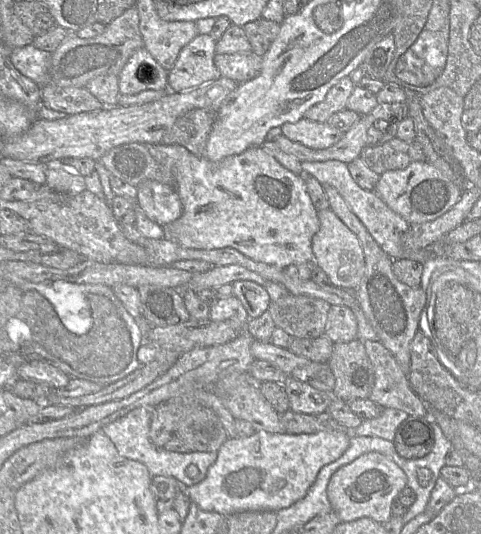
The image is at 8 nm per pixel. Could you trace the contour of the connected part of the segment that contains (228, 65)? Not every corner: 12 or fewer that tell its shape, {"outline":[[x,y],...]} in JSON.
{"outline":[[215,54],[221,77],[243,83],[257,77],[262,56]]}

